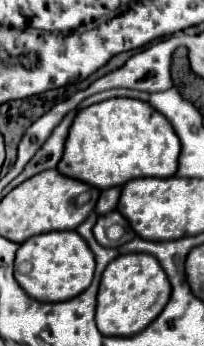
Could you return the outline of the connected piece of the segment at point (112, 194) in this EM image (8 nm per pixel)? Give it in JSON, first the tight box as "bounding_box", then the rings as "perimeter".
{"bounding_box":[94,188,120,216],"perimeter":[[[120,188],[102,190],[102,192],[100,192],[100,198],[98,198],[98,202],[96,202],[94,212],[96,212],[98,216],[104,216],[104,214],[116,210],[116,206],[118,206],[118,196],[120,196]]]}

